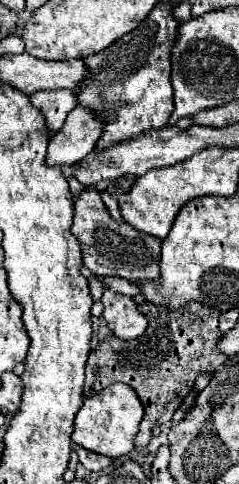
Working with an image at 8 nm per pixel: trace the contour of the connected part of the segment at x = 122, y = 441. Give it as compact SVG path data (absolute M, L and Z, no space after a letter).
M113 384L93 398L85 398L81 410L75 416L73 442L109 458L125 456L133 450L133 438L139 432L139 422L143 418L143 406L137 398L137 392L125 384Z

